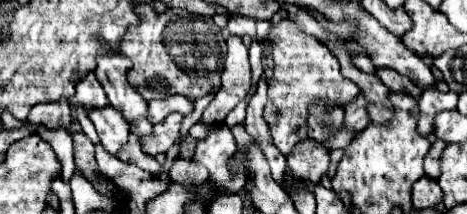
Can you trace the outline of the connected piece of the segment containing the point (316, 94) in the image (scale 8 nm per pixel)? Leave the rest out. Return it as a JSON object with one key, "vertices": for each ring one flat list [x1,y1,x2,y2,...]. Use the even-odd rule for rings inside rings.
{"vertices":[[280,20,278,24,272,24,266,40,270,42,272,50,274,74,272,80,266,80,268,102,264,108,264,120,270,128,272,144,284,156,288,156,294,144,308,138,308,106,314,100,328,100,330,104,348,104,358,96,358,86,340,74,340,64,336,56,324,44,320,44,314,36,308,36,298,30,298,26,290,20]]}

